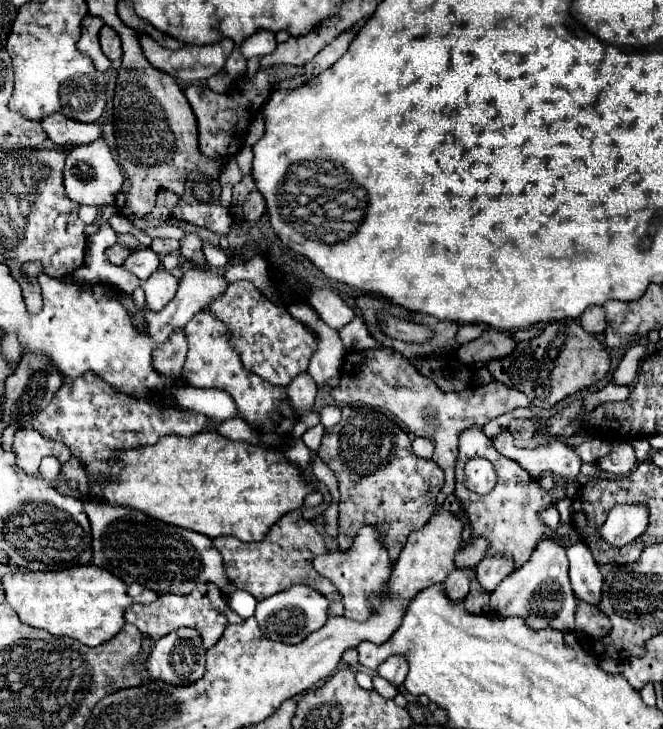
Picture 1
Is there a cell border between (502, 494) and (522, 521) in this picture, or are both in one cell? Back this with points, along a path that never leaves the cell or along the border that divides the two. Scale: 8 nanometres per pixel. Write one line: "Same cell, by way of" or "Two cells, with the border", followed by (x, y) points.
Same cell, by way of (515, 499)

